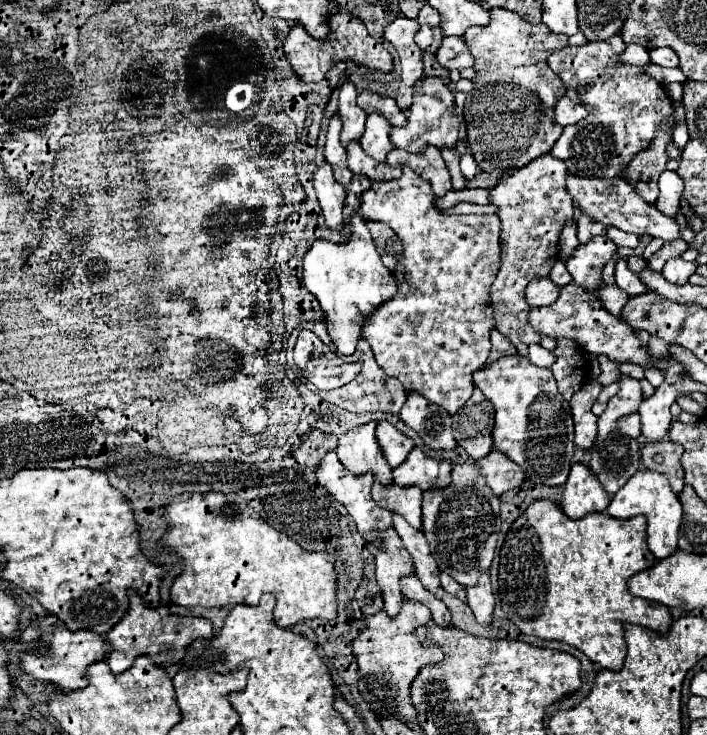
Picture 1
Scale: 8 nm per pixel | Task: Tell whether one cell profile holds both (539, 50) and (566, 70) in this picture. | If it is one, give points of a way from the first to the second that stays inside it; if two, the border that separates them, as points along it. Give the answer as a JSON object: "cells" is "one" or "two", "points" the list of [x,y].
{"cells":"two","points":[[566,94],[564,83],[550,69],[547,60],[554,51],[569,46]]}

